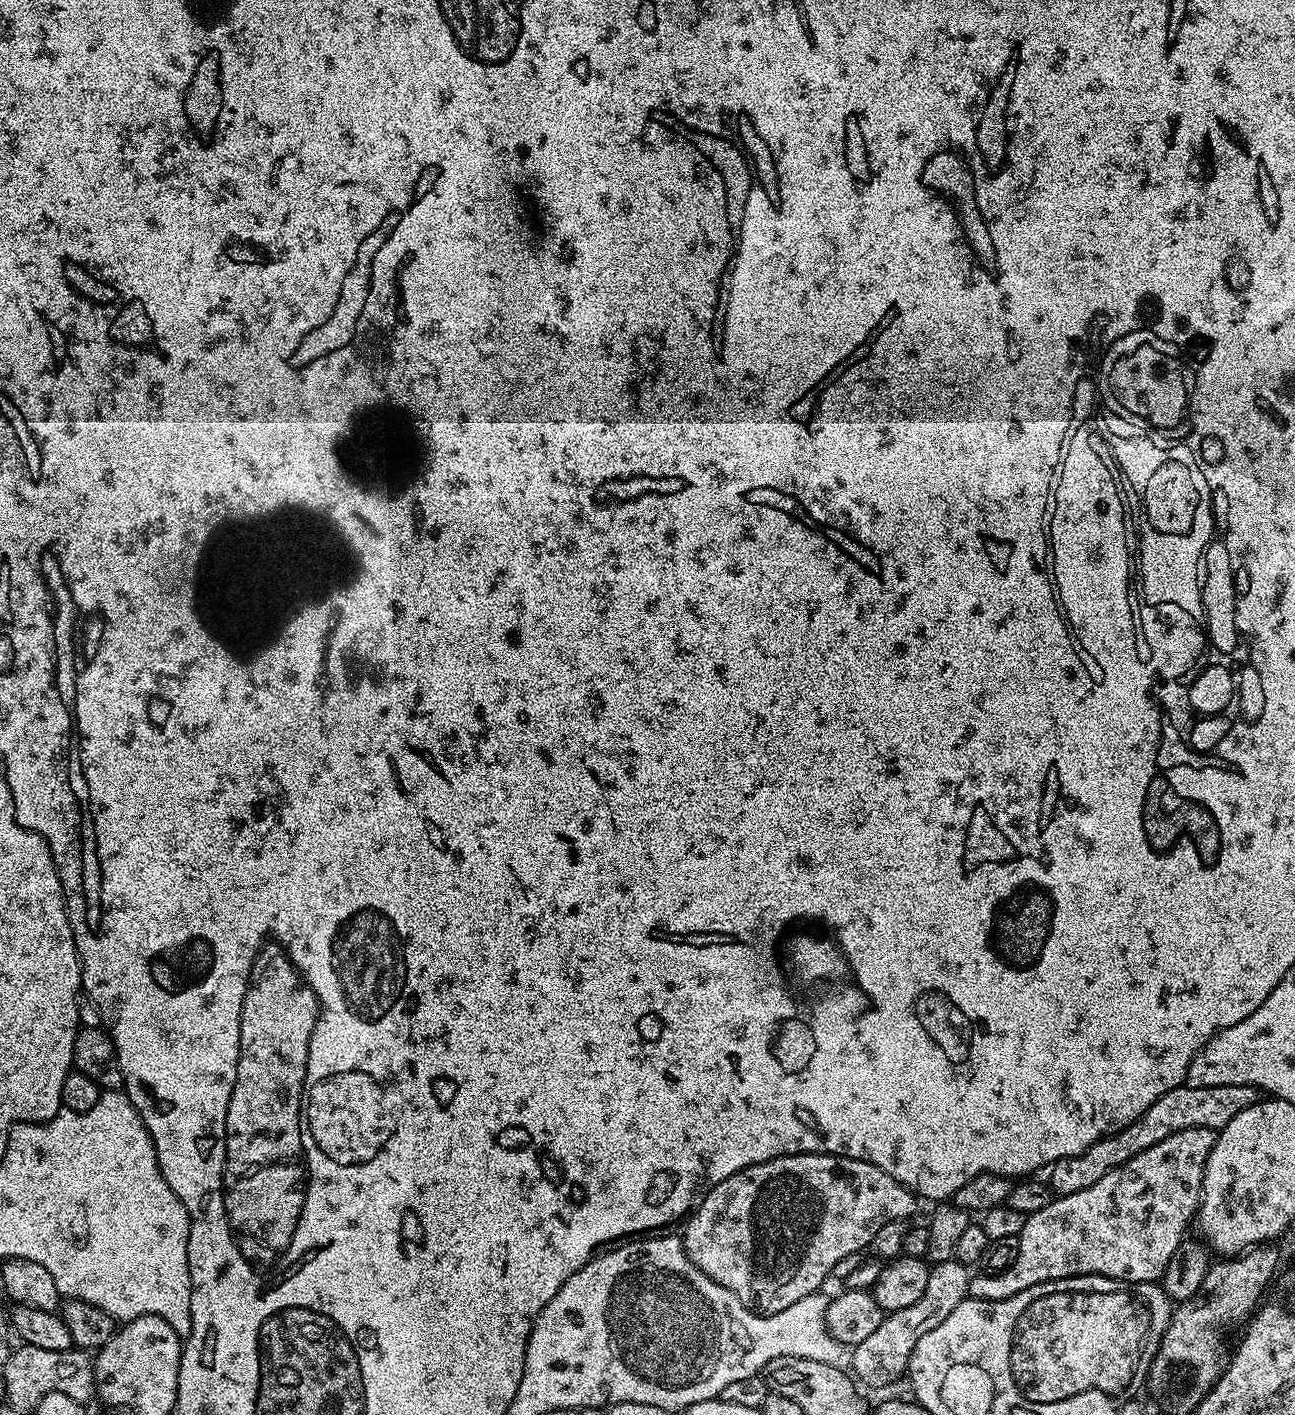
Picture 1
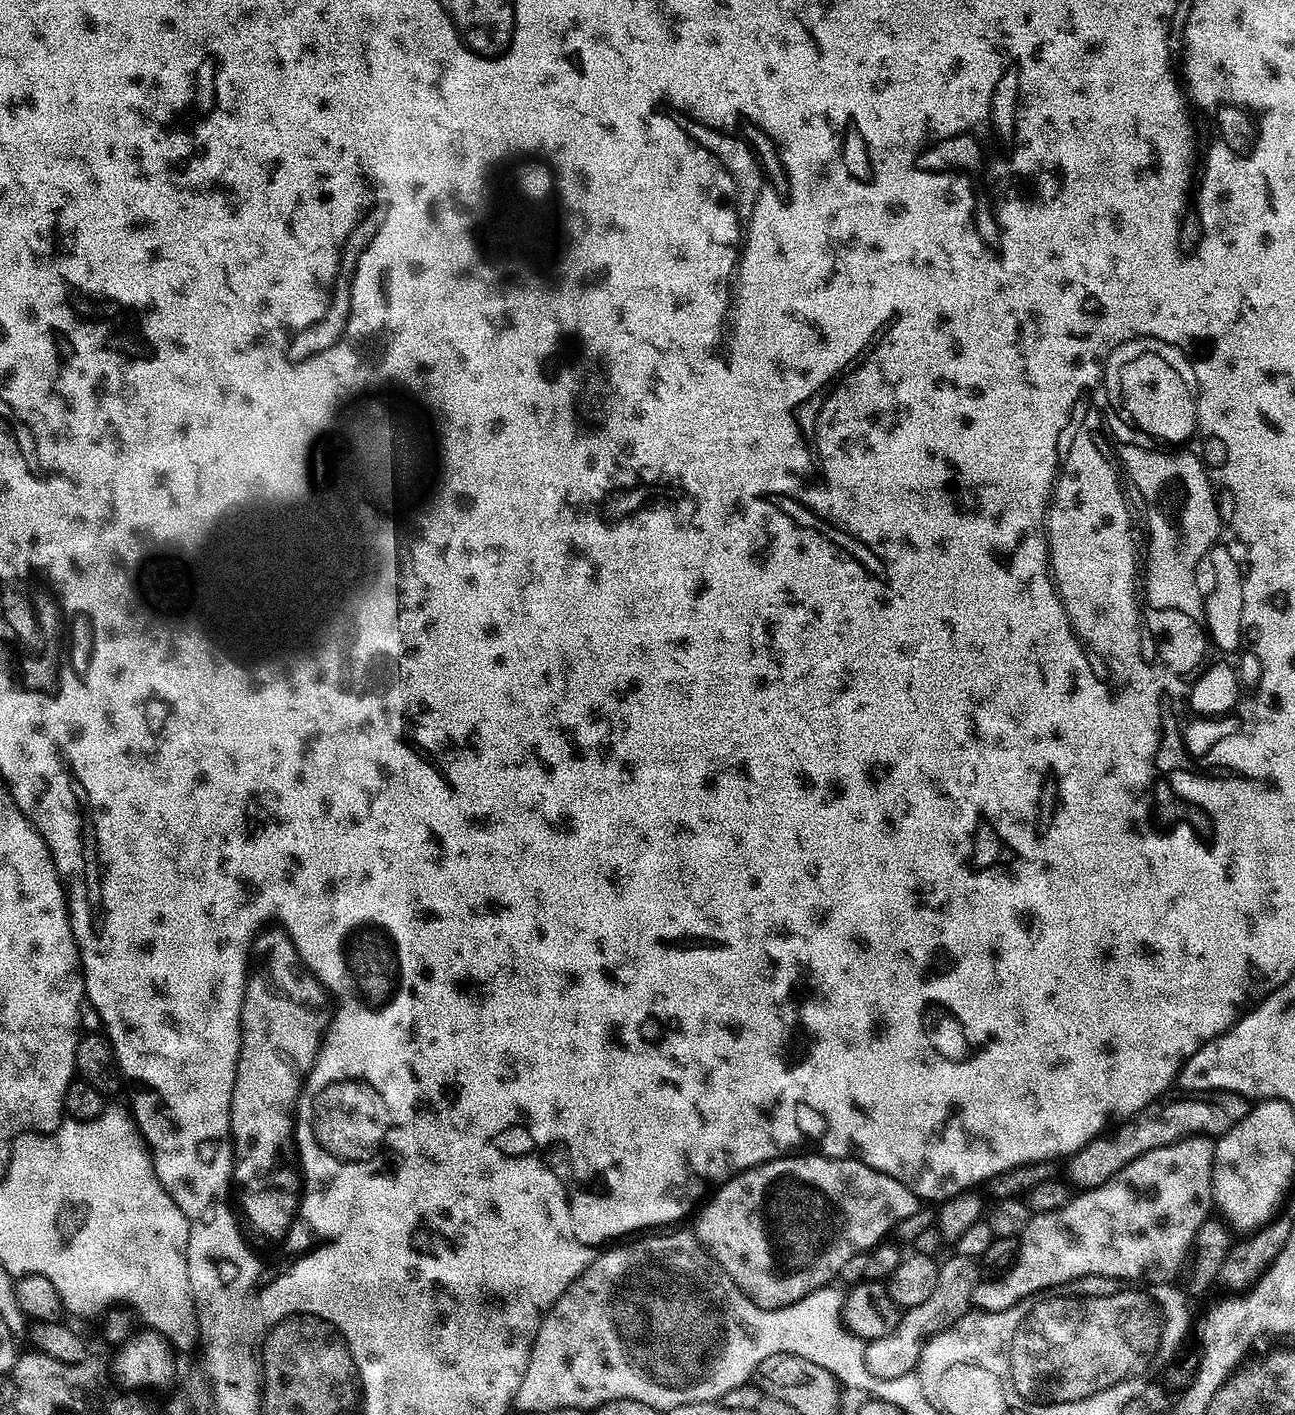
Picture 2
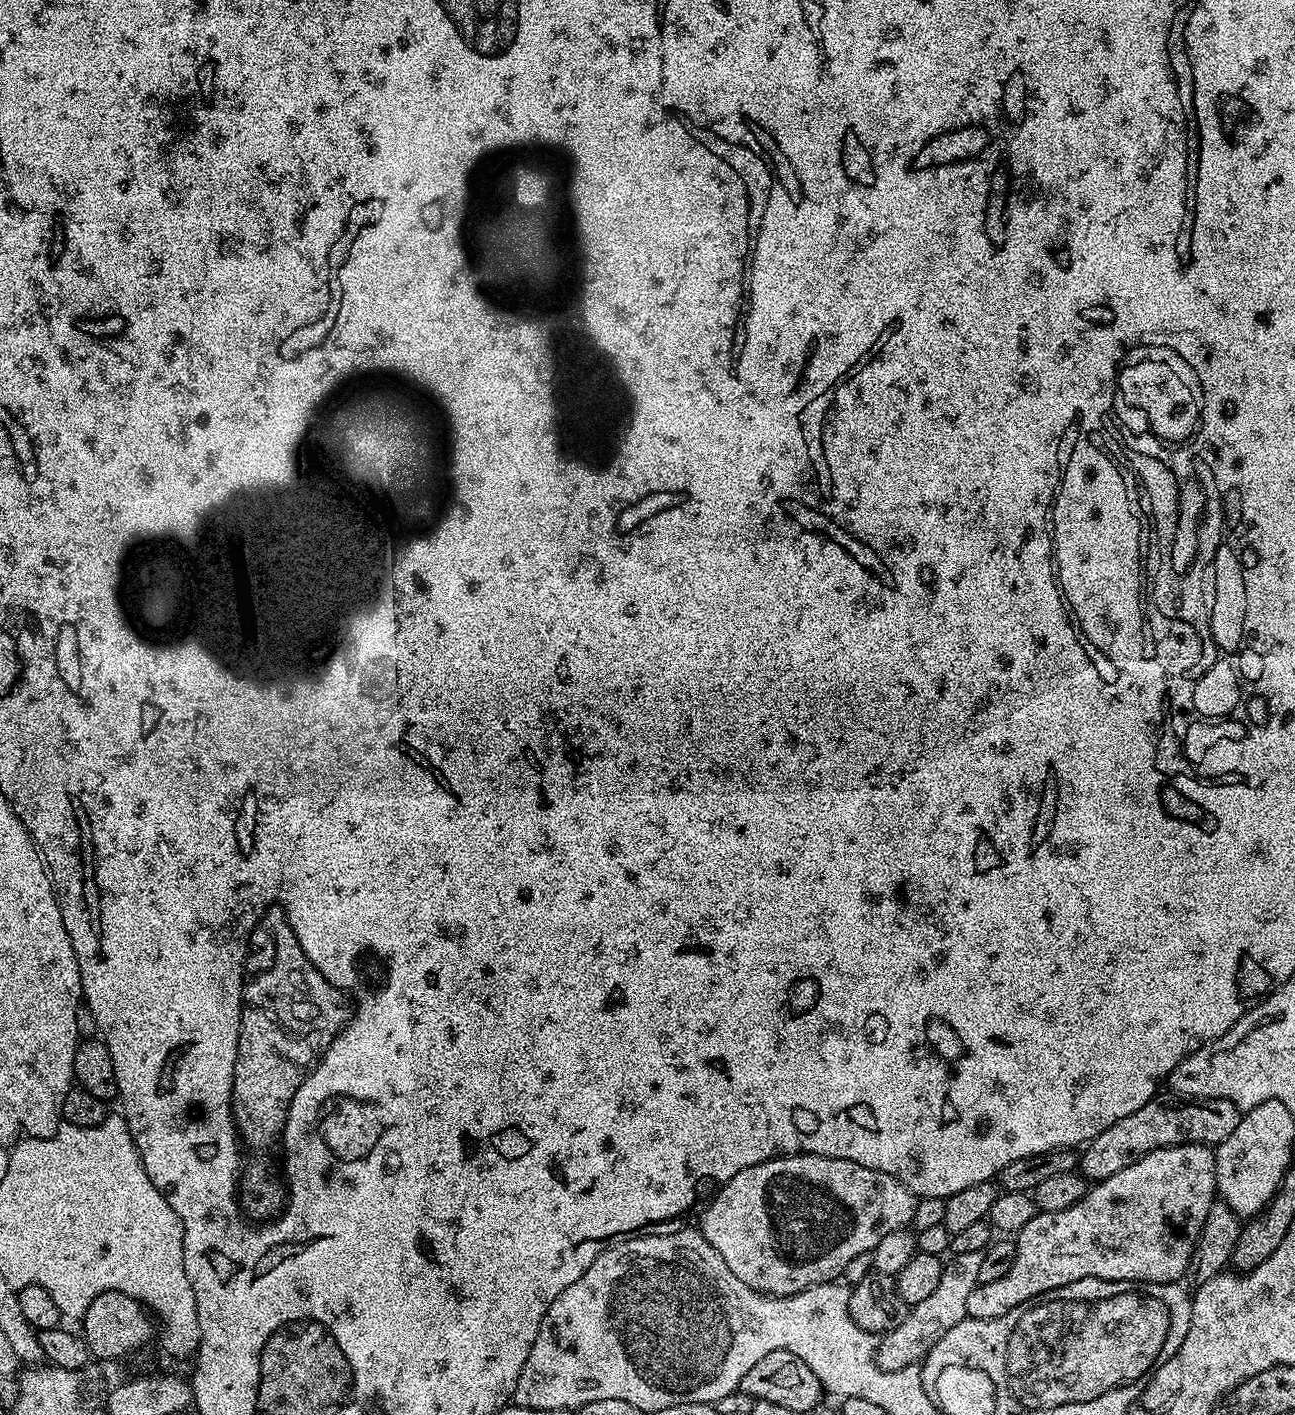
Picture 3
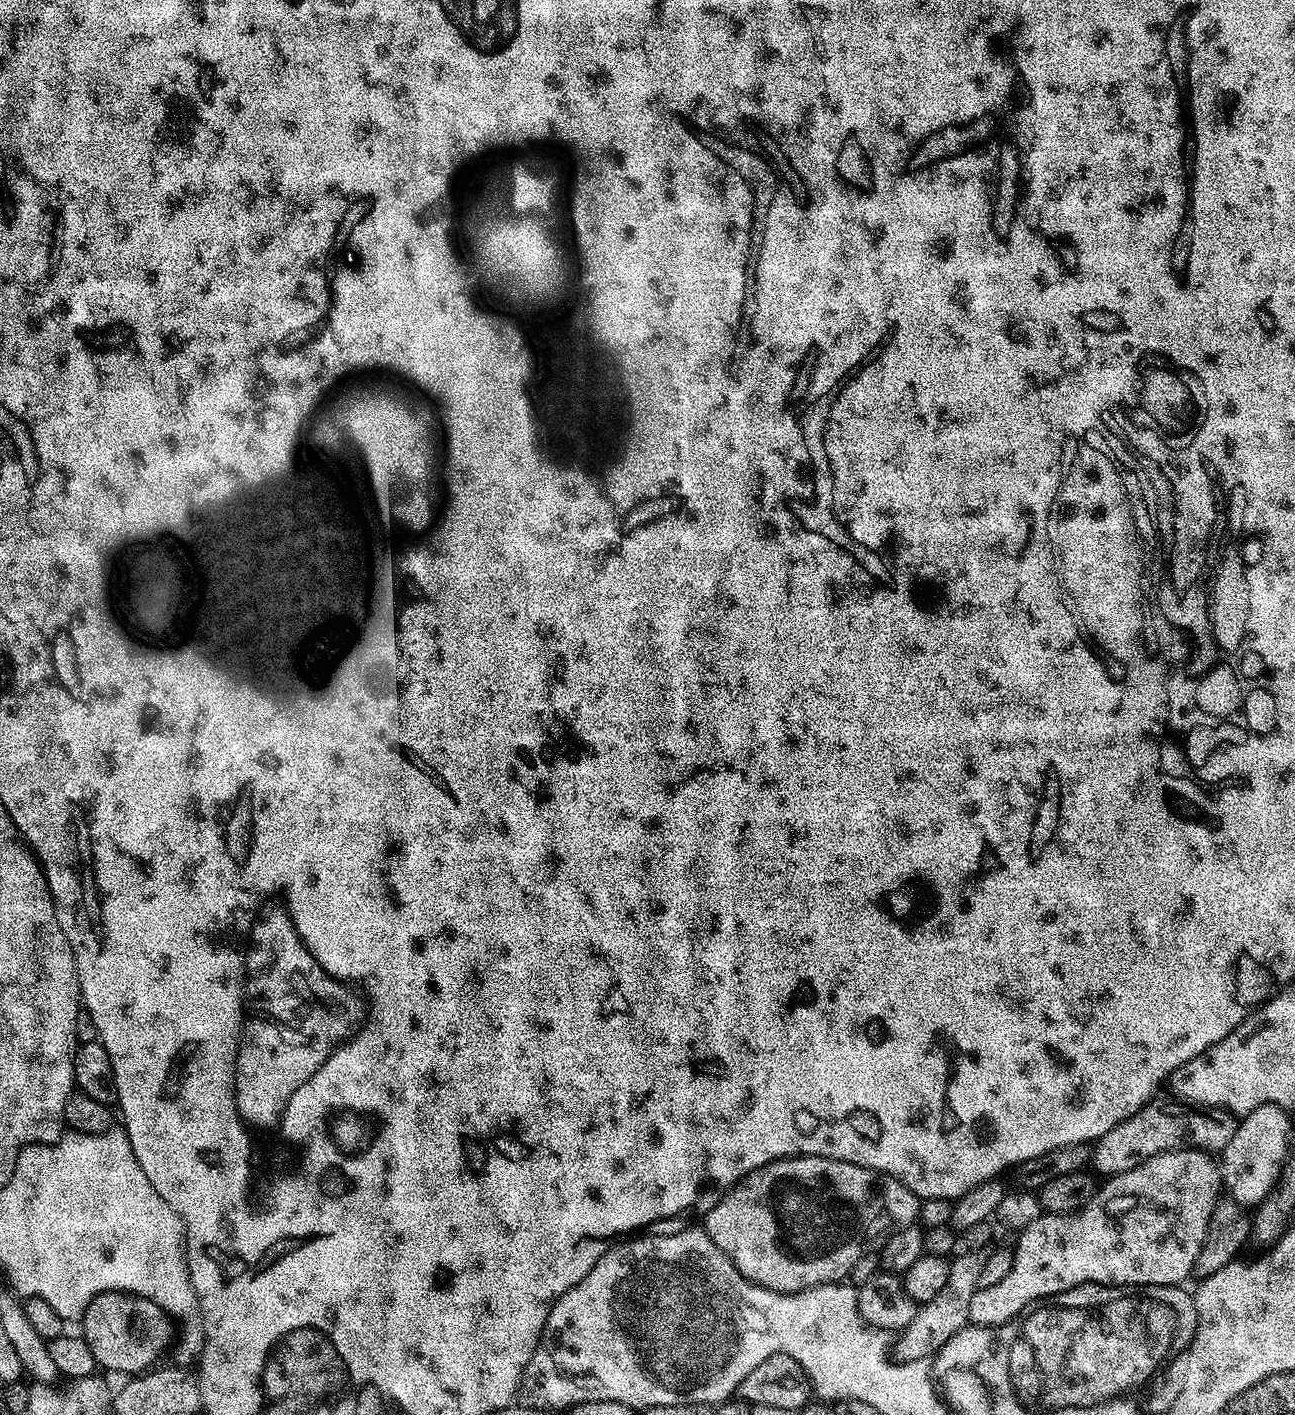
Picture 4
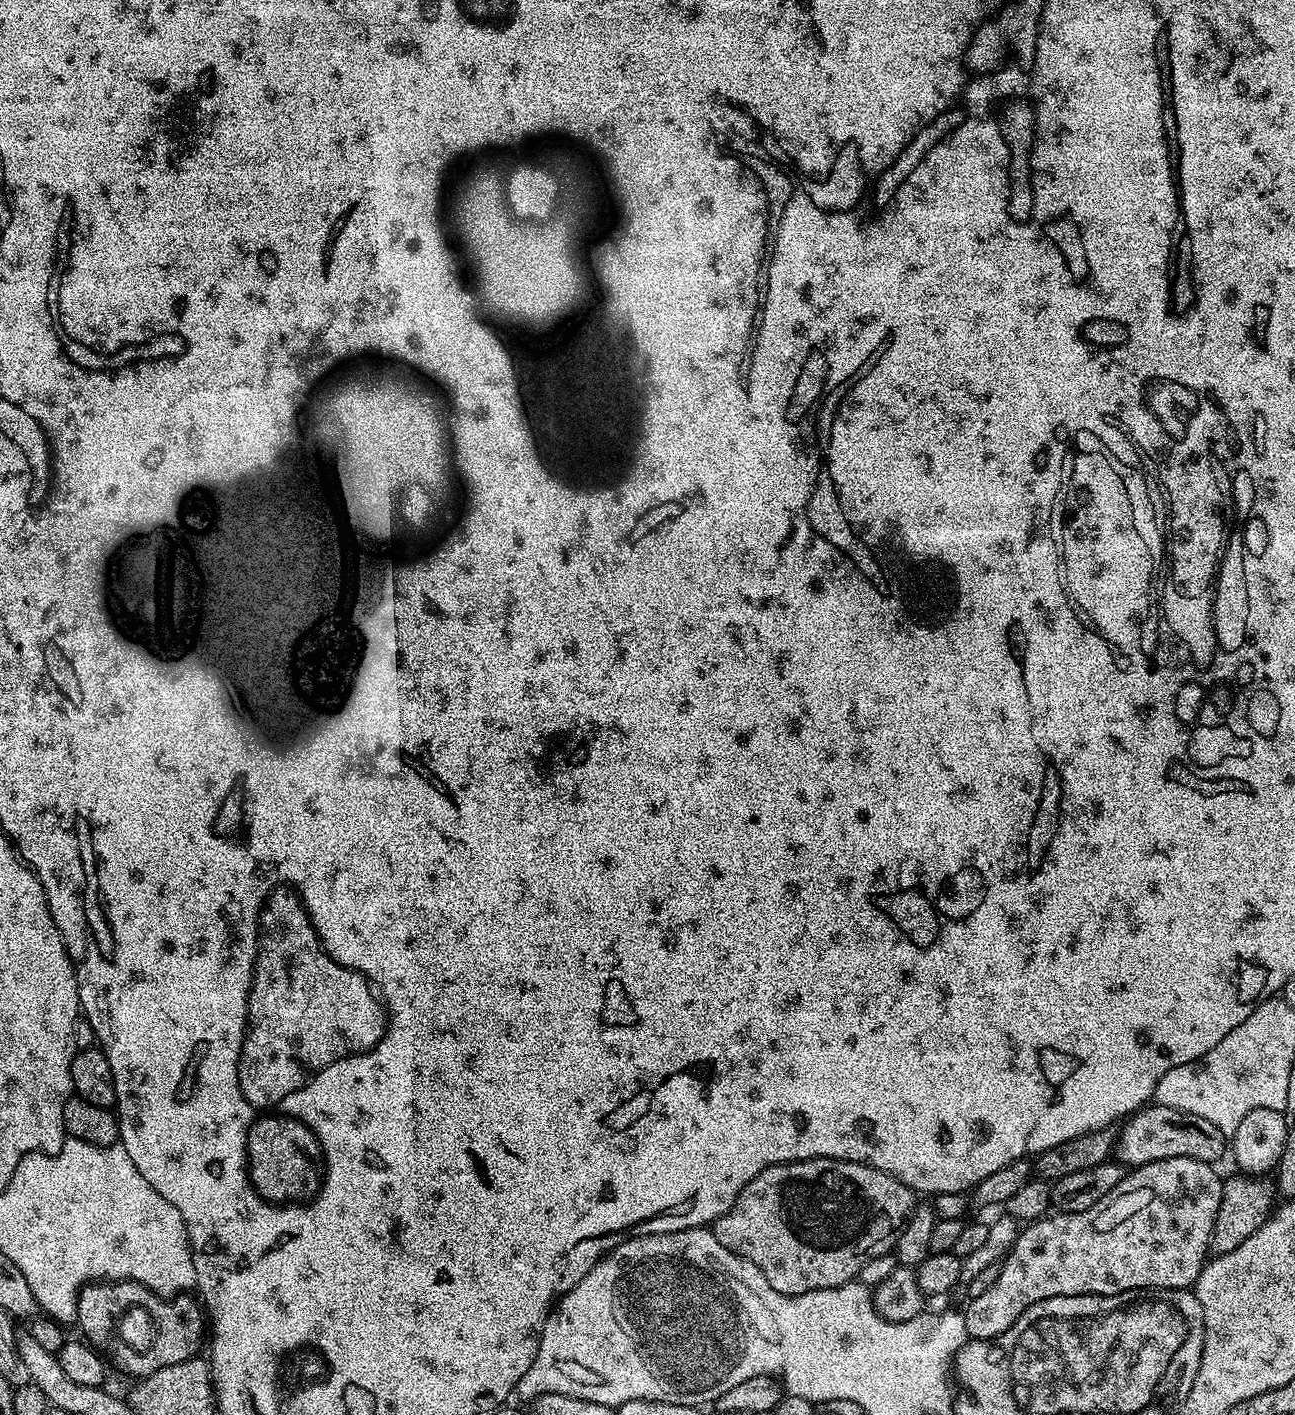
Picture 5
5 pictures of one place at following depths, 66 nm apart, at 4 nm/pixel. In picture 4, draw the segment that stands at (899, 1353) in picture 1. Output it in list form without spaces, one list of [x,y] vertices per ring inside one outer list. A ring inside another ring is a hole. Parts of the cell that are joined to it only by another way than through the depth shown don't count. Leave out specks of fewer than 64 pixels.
[[[989,1249],[974,1250],[974,1254],[962,1254],[955,1257],[950,1263],[950,1275],[946,1278],[946,1287],[944,1287],[938,1298],[934,1298],[929,1304],[921,1304],[916,1309],[916,1316],[906,1326],[903,1332],[895,1339],[894,1346],[900,1350],[901,1357],[907,1360],[925,1361],[933,1357],[947,1340],[955,1332],[962,1330],[969,1323],[970,1298],[978,1288],[978,1278],[981,1275],[982,1266],[986,1265],[989,1256]]]

